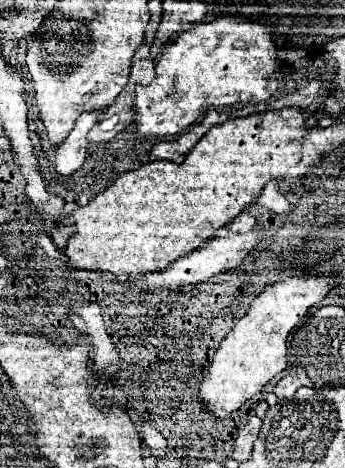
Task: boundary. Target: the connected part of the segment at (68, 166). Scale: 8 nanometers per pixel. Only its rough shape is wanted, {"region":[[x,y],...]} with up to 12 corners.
{"region":[[100,110],[82,114],[56,148],[56,170],[68,176],[84,164],[88,132]]}

